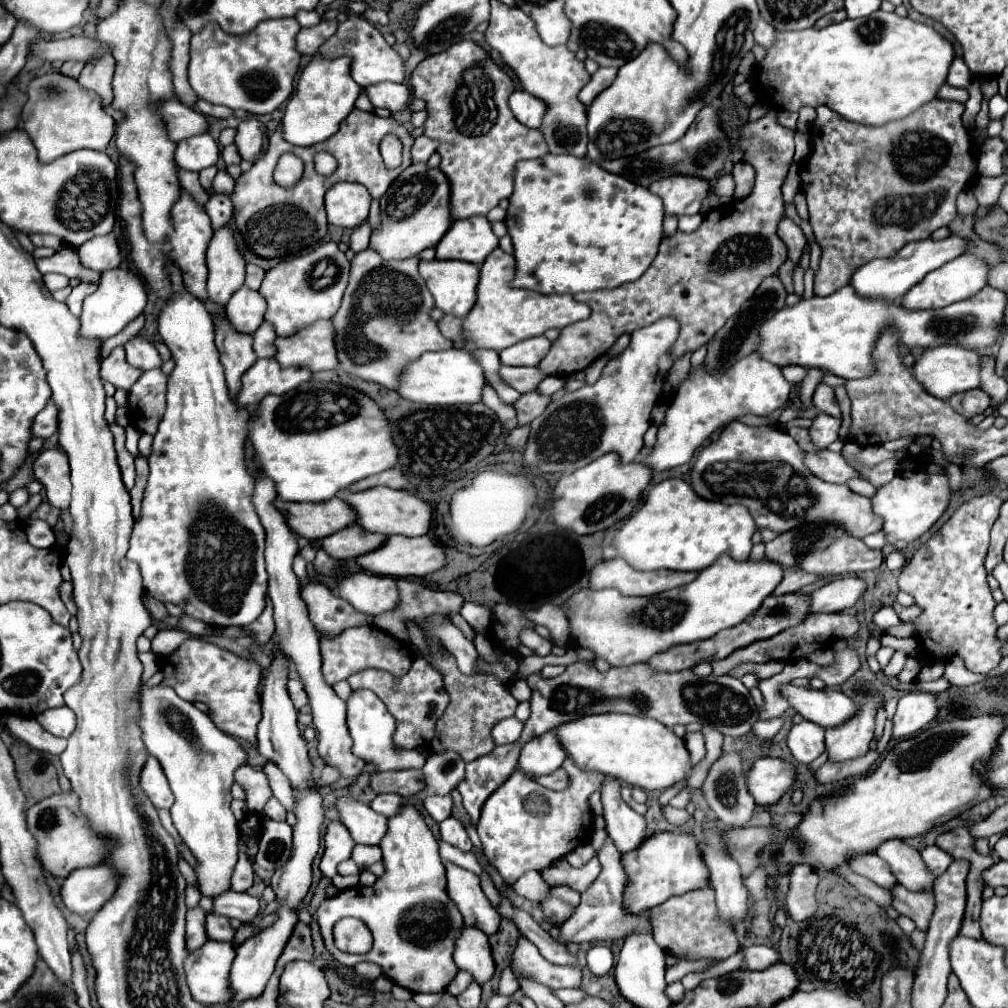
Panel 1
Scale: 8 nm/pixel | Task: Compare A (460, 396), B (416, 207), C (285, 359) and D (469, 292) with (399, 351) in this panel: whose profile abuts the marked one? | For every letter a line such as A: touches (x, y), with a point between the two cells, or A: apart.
A: touches (416, 358)
B: touches (392, 258)
C: touches (334, 343)
D: touches (425, 283)

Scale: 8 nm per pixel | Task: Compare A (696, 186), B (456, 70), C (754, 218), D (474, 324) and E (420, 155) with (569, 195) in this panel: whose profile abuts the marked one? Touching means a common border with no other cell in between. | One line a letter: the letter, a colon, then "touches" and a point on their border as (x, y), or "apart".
A: touches (659, 198)
B: touches (515, 170)
C: touches (626, 282)
D: touches (531, 289)
E: apart

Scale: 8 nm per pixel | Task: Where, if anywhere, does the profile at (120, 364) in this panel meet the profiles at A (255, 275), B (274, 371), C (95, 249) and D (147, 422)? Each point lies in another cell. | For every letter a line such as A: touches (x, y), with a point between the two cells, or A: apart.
A: apart
B: apart
C: apart
D: touches (135, 381)

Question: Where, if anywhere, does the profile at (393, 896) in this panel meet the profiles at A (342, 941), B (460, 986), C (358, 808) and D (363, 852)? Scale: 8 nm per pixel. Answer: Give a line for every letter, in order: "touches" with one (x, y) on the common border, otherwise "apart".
A: touches (368, 929)
B: touches (450, 982)
C: touches (386, 832)
D: touches (381, 851)

